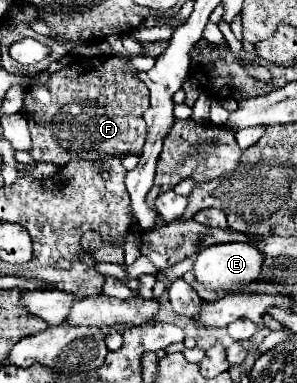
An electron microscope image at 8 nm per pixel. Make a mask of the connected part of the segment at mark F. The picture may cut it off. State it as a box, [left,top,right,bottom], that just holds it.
[20,55,148,165]

